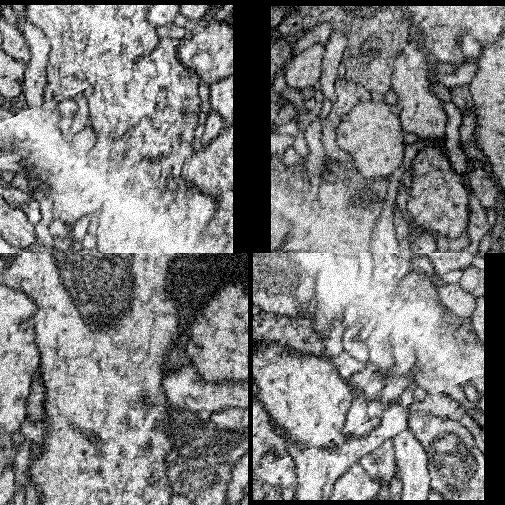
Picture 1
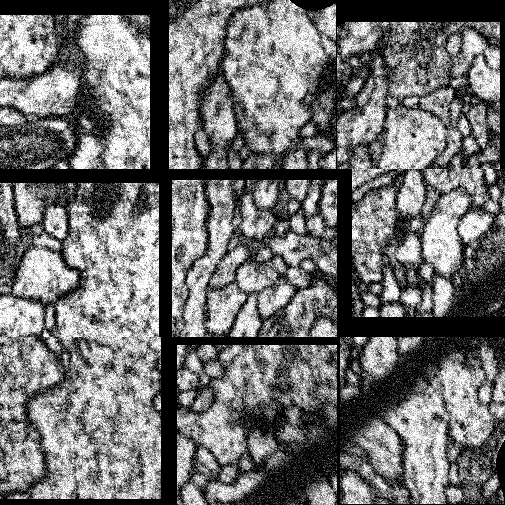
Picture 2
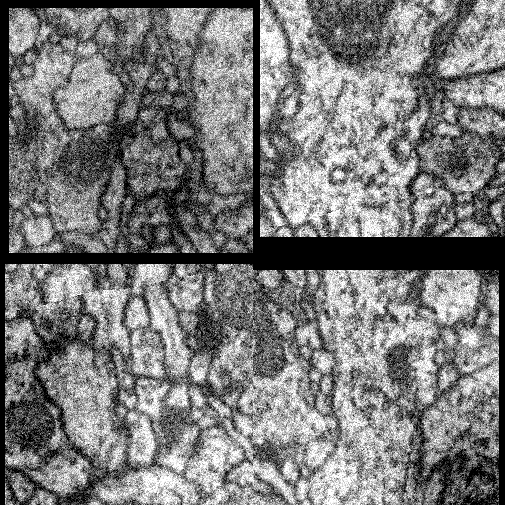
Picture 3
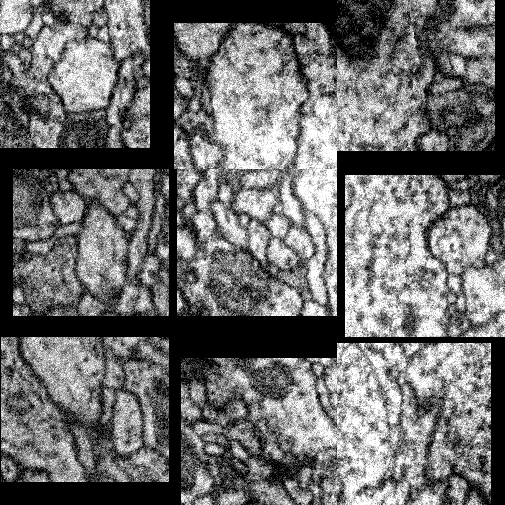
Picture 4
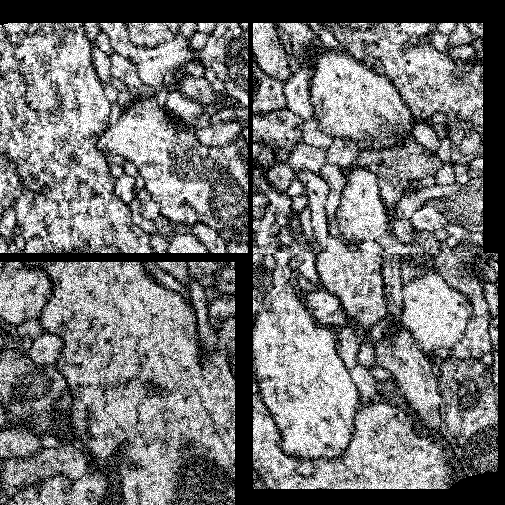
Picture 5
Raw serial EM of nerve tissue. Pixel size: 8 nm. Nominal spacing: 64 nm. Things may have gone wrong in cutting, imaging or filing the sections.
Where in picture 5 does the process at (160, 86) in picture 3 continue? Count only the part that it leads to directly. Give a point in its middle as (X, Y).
(375, 333)

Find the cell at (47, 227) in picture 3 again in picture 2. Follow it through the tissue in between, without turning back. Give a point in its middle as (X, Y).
(474, 224)

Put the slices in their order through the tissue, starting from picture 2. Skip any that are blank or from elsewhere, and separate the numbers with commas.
2, 1, 5, 4, 3

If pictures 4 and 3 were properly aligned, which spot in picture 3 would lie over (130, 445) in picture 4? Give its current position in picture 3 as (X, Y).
(141, 465)

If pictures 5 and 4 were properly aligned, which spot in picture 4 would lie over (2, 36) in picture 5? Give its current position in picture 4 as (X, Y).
(381, 500)

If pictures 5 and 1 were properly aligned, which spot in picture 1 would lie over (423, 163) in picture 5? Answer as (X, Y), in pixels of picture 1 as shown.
(263, 328)

